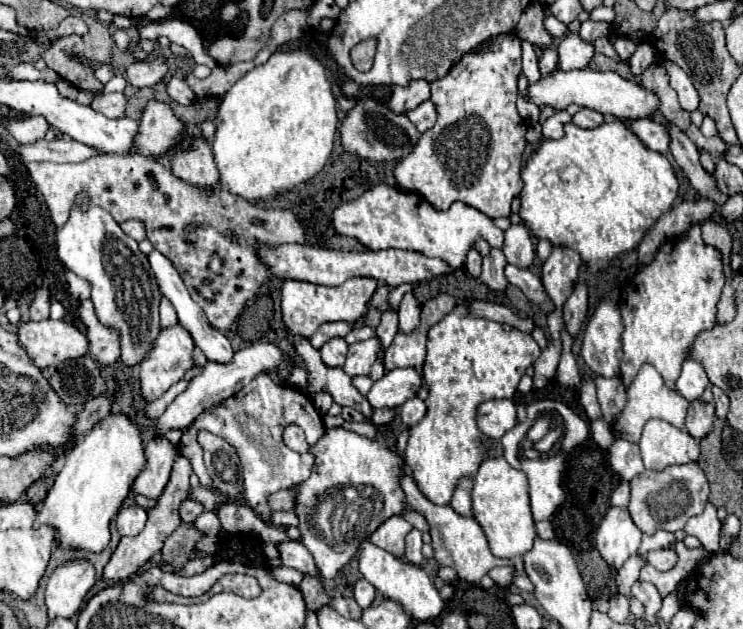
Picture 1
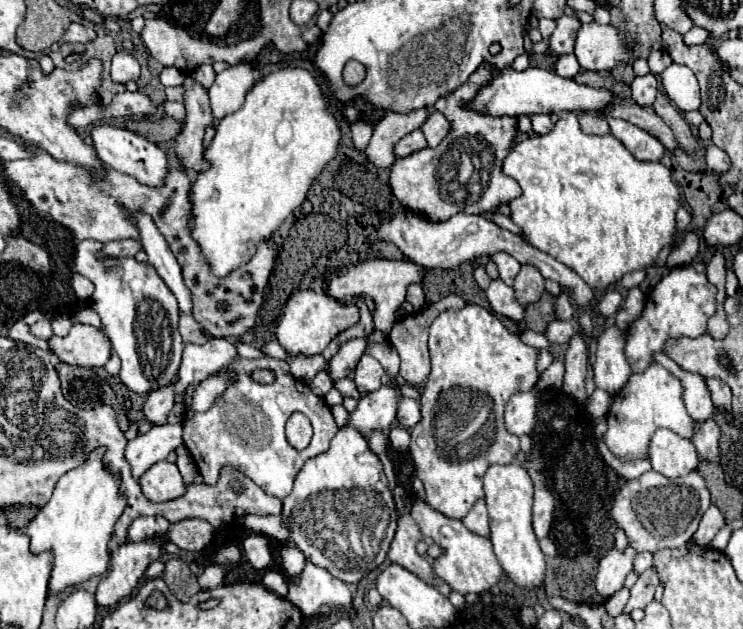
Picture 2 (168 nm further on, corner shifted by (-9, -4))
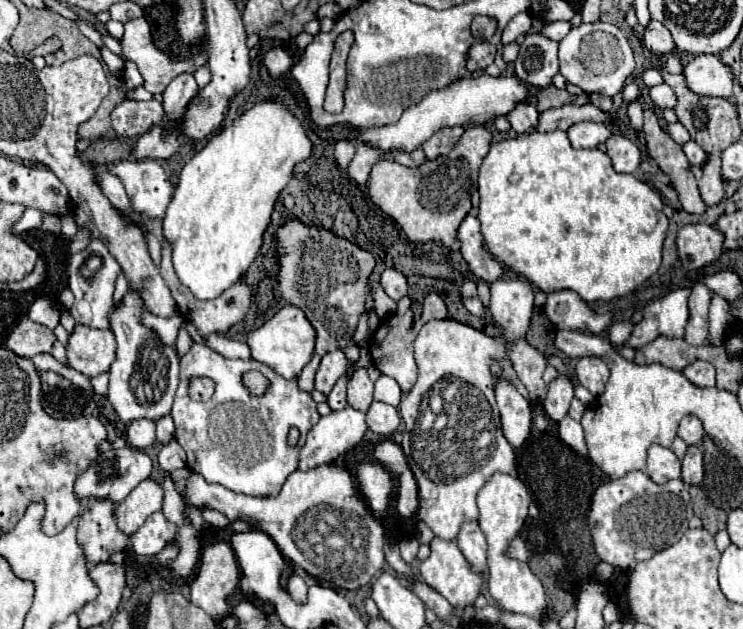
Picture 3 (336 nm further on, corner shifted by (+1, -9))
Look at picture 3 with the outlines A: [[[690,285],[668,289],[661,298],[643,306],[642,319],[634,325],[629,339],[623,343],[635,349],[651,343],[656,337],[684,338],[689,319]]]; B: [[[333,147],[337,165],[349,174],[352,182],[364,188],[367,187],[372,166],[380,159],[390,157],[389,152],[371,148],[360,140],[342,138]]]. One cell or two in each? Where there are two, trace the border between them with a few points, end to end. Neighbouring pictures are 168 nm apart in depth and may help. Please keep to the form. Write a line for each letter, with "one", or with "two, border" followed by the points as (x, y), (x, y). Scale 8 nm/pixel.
A: one
B: two, border (356, 140), (355, 151), (346, 170)

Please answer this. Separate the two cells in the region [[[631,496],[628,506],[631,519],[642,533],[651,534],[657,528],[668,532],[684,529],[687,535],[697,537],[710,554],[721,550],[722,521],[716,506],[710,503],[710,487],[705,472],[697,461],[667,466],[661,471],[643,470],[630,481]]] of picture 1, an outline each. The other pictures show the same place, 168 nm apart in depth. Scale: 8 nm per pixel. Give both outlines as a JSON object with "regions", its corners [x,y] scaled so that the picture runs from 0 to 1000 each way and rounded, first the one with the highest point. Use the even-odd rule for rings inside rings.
{"regions":[[[[938,733],[917,739],[898,741],[890,749],[865,747],[863,754],[855,757],[848,765],[849,789],[845,804],[849,825],[864,847],[876,849],[884,839],[892,839],[899,846],[911,846],[914,841],[921,841],[922,833],[933,820],[946,816],[952,800],[956,800],[954,784],[956,774],[950,760],[949,750],[941,742]]],[[[952,800],[946,816],[933,820],[921,836],[925,851],[938,854],[946,871],[956,881],[970,874],[972,828],[968,827],[964,804]]]]}

